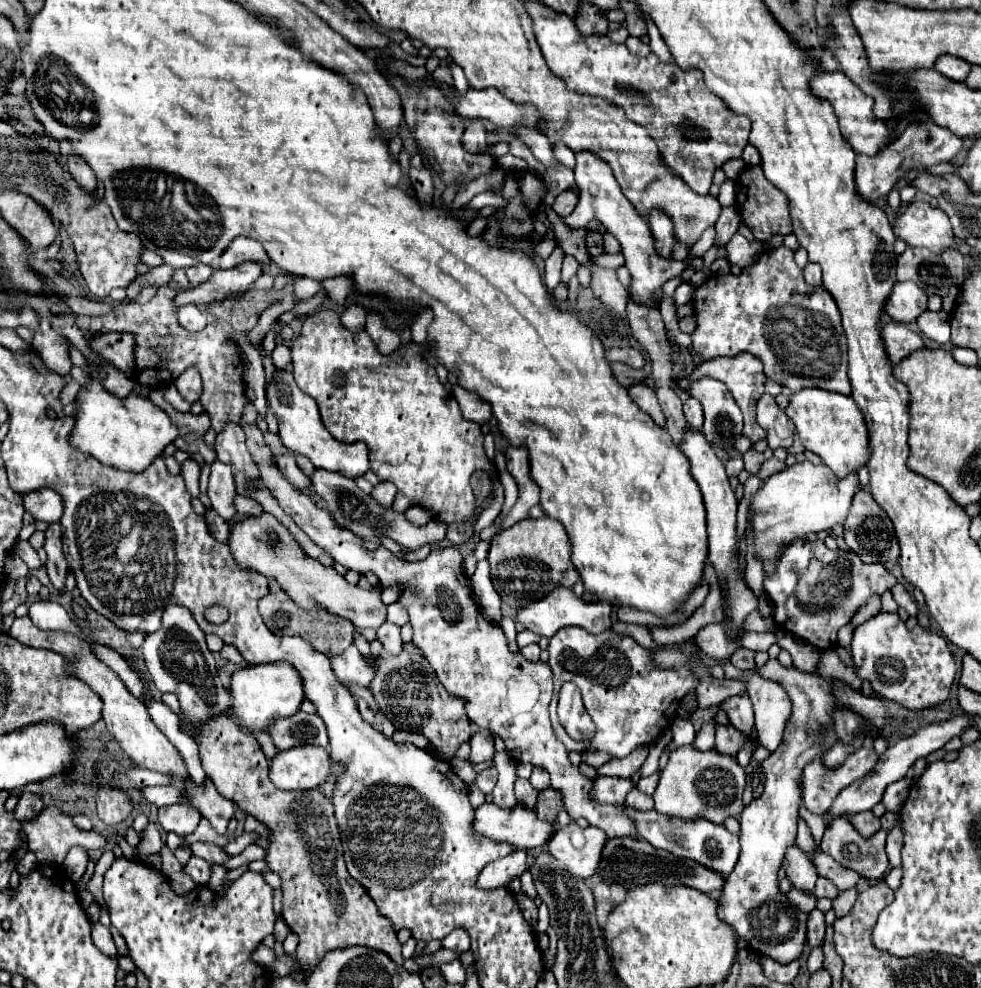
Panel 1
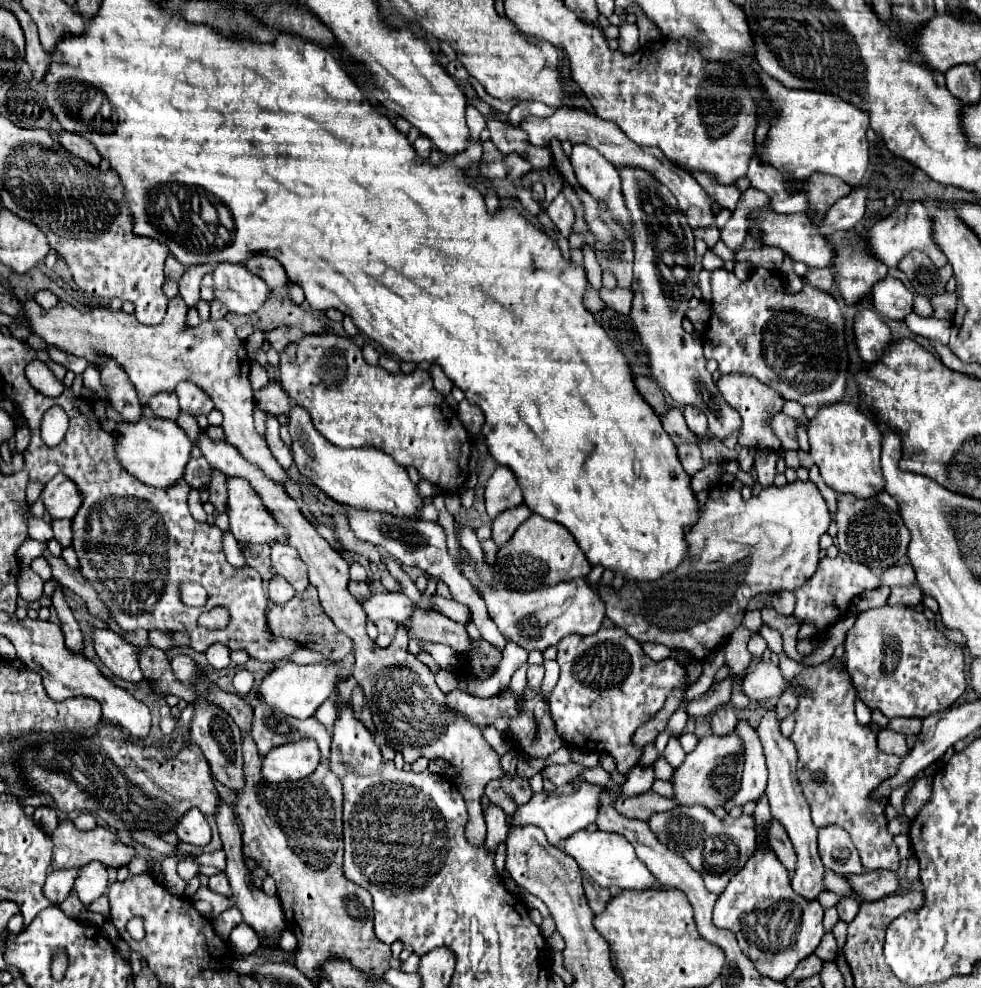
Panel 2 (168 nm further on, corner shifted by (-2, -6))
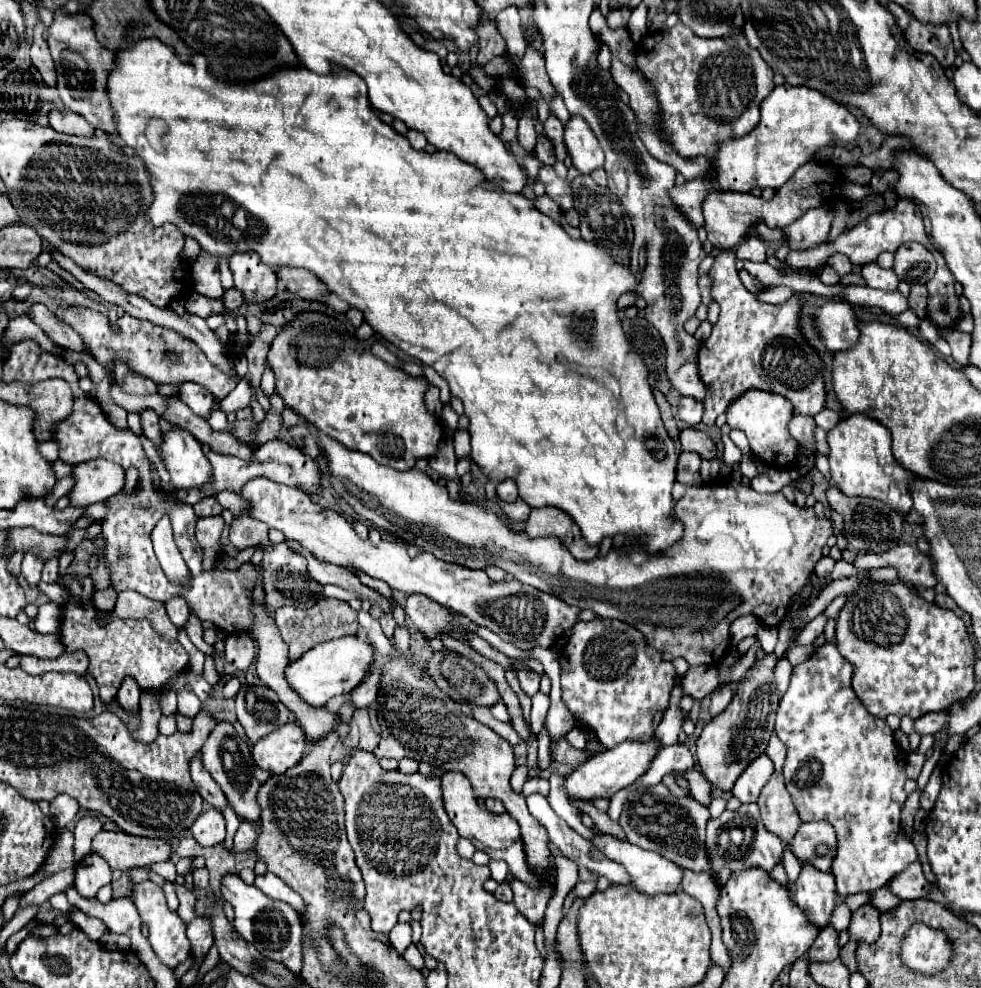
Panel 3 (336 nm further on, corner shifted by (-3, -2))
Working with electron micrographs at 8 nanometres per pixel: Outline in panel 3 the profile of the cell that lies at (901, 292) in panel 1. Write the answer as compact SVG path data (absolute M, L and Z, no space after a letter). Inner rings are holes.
M877 263L863 265L863 279L869 287L885 293L895 293L899 289L899 277L893 273L893 269L881 269Z

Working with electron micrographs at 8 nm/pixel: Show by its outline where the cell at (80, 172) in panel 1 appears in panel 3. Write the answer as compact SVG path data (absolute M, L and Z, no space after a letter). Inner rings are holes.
M53 109L49 113L49 125L65 135L81 135L81 137L93 137L95 129L89 125L81 115L73 113L71 109Z

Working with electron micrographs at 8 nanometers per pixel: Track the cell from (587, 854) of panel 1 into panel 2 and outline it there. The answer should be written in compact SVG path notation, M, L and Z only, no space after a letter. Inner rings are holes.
M580 831L580 833L574 833L566 841L566 853L570 857L574 857L576 863L580 865L580 869L584 869L586 875L590 875L600 887L648 891L648 889L656 889L656 885L658 885L656 877L636 857L634 847L628 841L624 841L624 837L620 837L616 833L604 833L604 831L596 831L596 833Z

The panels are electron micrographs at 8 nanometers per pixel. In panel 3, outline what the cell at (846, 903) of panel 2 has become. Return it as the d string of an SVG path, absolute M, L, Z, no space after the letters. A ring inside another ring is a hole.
M861 905L851 915L849 923L849 939L857 943L873 943L877 941L881 929L879 929L879 911L871 905Z

